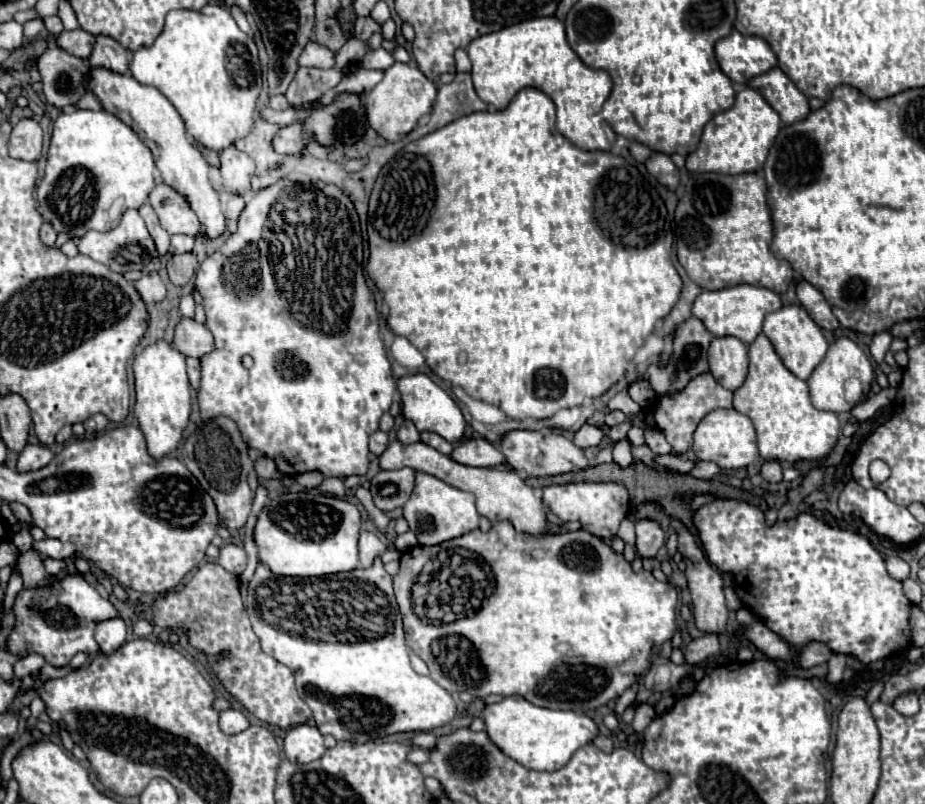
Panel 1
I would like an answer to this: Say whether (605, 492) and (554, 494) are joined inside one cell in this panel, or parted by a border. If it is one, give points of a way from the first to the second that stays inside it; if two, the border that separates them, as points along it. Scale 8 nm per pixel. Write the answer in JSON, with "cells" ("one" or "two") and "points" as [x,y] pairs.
{"cells":"one","points":[[601,499]]}

